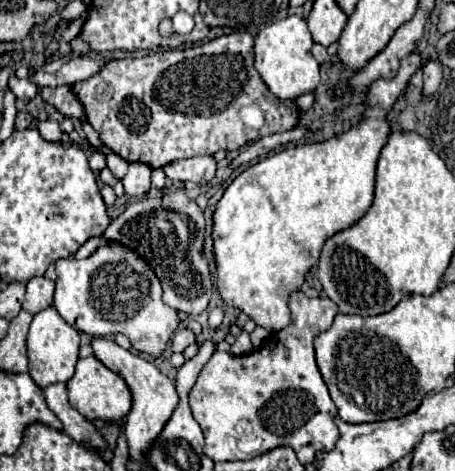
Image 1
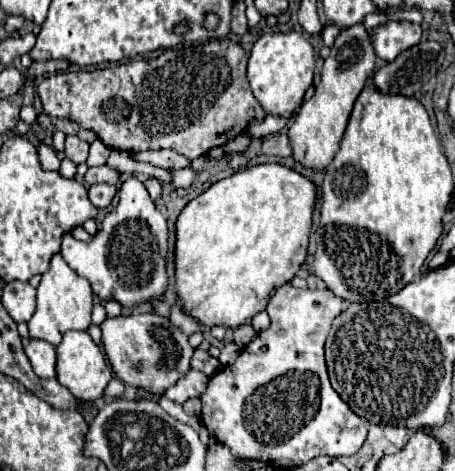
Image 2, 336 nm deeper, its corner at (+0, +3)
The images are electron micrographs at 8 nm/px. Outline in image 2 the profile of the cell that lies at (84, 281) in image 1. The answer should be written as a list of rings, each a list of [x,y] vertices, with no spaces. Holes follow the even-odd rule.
[[[138,179],[124,181],[118,207],[104,217],[102,229],[90,241],[82,243],[70,233],[64,235],[60,255],[70,269],[90,281],[96,297],[102,301],[118,301],[122,307],[136,307],[140,303],[162,299],[168,287],[166,219],[154,207],[146,187]]]

